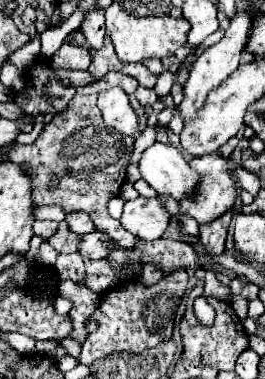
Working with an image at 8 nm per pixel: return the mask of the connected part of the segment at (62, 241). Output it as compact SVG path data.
M60 223L60 229L54 237L48 239L48 243L58 251L58 253L76 253L78 245L80 245L80 235L76 235L68 223Z

